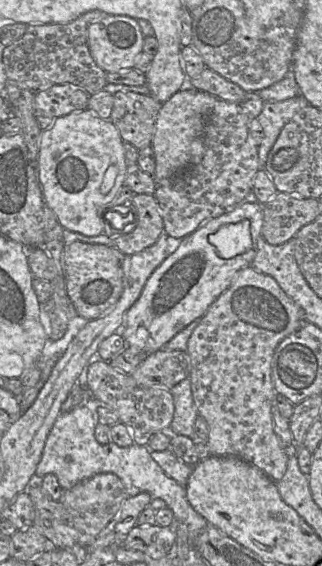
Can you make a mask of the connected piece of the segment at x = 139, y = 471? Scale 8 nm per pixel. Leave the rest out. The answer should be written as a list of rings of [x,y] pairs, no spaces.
[[[81,404],[81,405],[73,408],[71,411],[69,411],[67,413],[62,413],[58,417],[58,419],[56,420],[54,426],[52,427],[52,429],[51,429],[51,431],[50,431],[50,433],[48,435],[47,441],[46,441],[46,444],[45,444],[45,448],[44,448],[44,451],[43,451],[43,454],[42,454],[41,461],[39,462],[38,466],[37,466],[37,469],[36,469],[36,472],[35,472],[35,480],[40,481],[47,474],[54,474],[58,478],[59,484],[63,488],[63,490],[69,490],[72,487],[74,487],[76,484],[78,484],[79,482],[81,482],[81,481],[83,481],[85,479],[88,479],[88,478],[90,478],[90,477],[92,477],[94,475],[103,474],[103,473],[114,474],[114,475],[116,475],[117,477],[119,477],[122,480],[122,482],[125,485],[126,491],[127,491],[127,493],[128,493],[128,495],[130,497],[134,497],[134,496],[139,495],[142,492],[146,492],[146,493],[150,494],[150,496],[153,499],[161,499],[162,501],[164,501],[167,504],[168,508],[171,509],[172,512],[174,513],[174,515],[175,515],[175,517],[177,519],[177,522],[181,523],[181,524],[184,524],[187,527],[187,529],[188,529],[188,531],[189,531],[189,533],[190,533],[192,538],[197,538],[197,549],[198,549],[198,538],[200,536],[202,536],[202,535],[206,535],[211,530],[212,526],[209,524],[209,522],[191,504],[191,502],[189,500],[189,495],[188,495],[188,492],[187,492],[186,488],[181,486],[181,485],[179,485],[175,480],[171,479],[162,470],[162,468],[159,466],[159,464],[152,458],[151,451],[149,450],[148,447],[146,447],[146,446],[139,446],[137,444],[134,444],[134,445],[132,445],[130,447],[123,448],[123,447],[119,447],[116,443],[114,443],[112,441],[109,444],[107,444],[107,445],[100,444],[97,441],[96,437],[95,437],[95,428],[96,428],[96,426],[97,426],[97,424],[99,422],[100,421],[98,419],[96,410],[92,407],[91,404]]]

